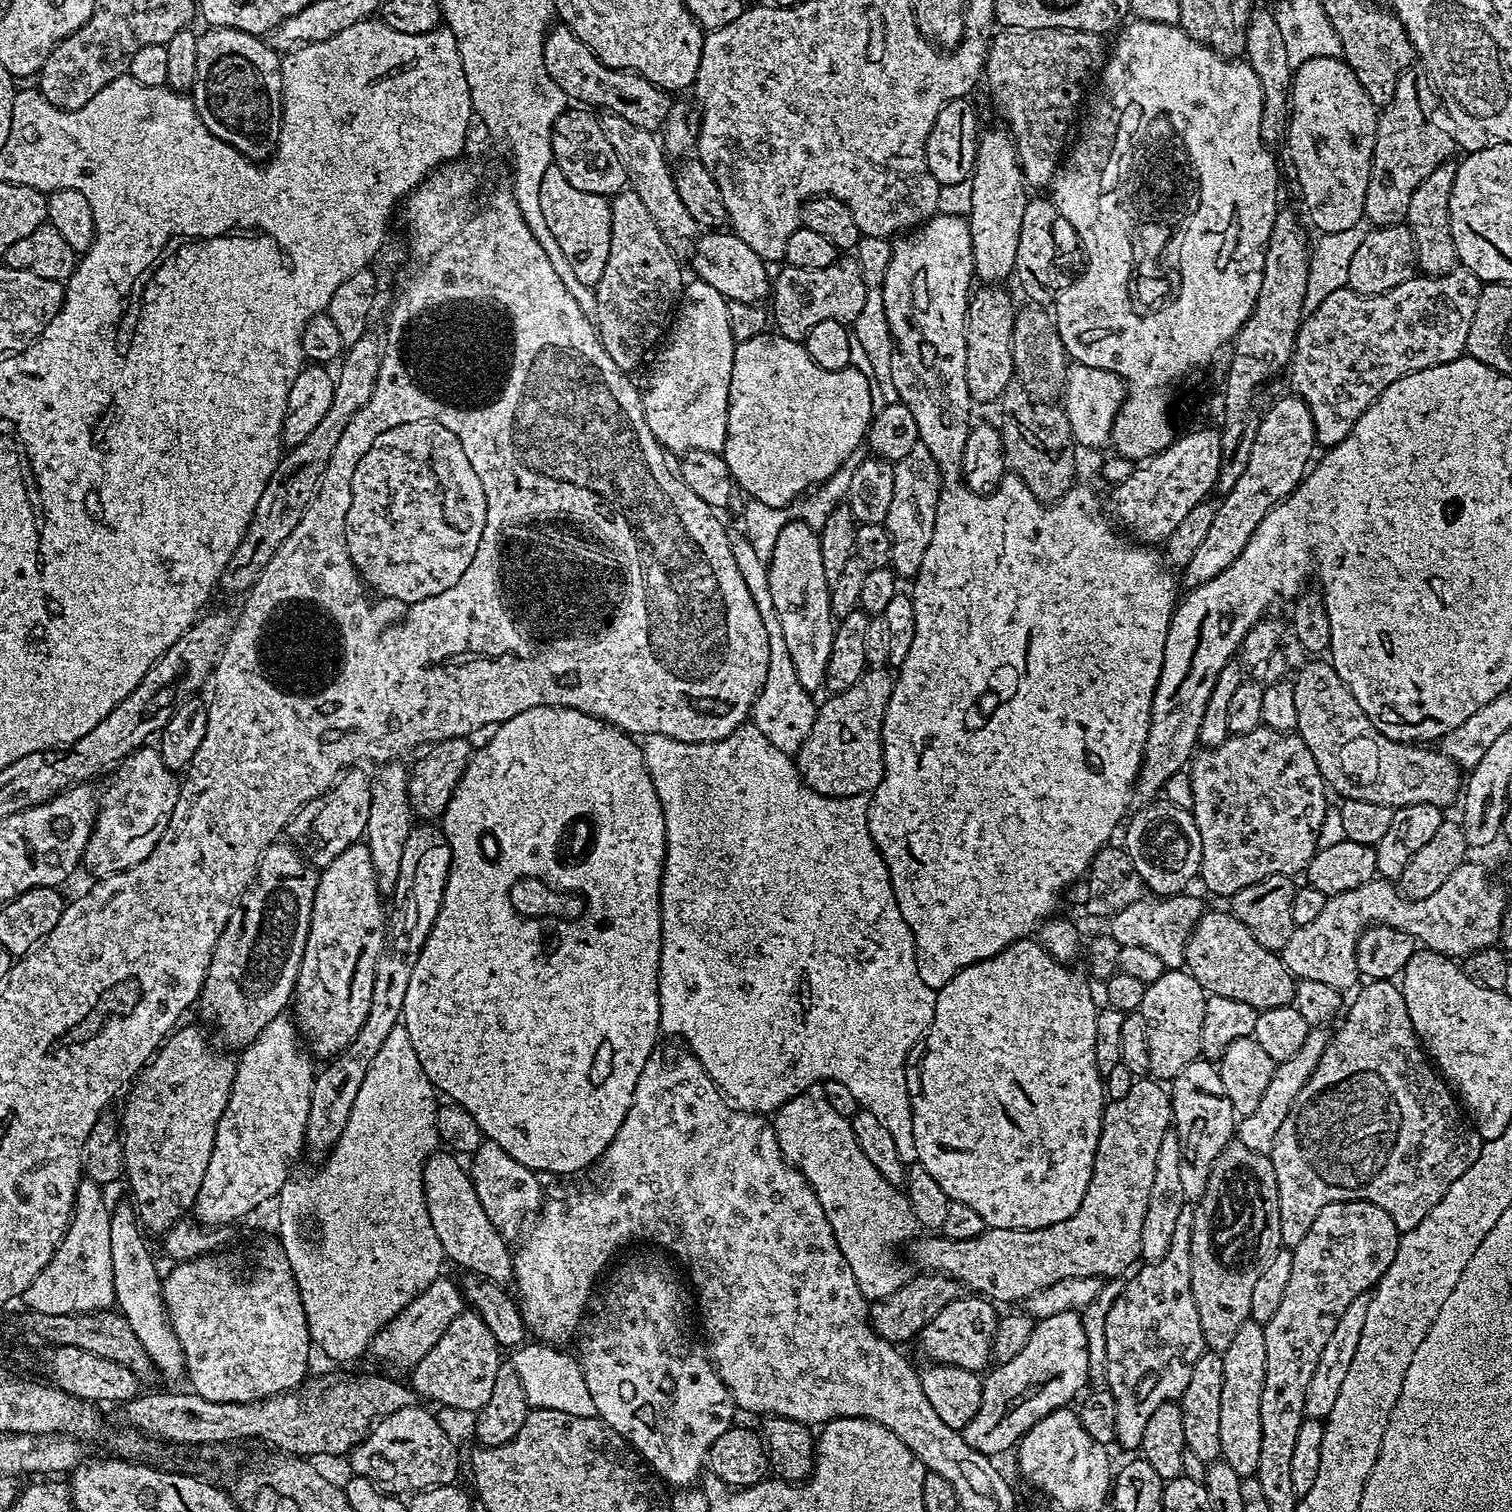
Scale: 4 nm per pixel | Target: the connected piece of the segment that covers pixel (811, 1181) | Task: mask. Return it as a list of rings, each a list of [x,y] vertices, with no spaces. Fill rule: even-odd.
[[[812,1095],[795,1096],[776,1109],[774,1127],[778,1144],[784,1159],[804,1173],[808,1185],[814,1190],[814,1194],[818,1194],[818,1202],[822,1202],[822,1210],[826,1210],[826,1218],[834,1230],[834,1238],[850,1270],[854,1270],[854,1278],[862,1294],[870,1302],[875,1302],[894,1294],[910,1279],[910,1272],[904,1269],[903,1262],[896,1257],[896,1247],[912,1236],[912,1209],[908,1207],[908,1197],[903,1191],[884,1178],[874,1166],[874,1162],[870,1162],[870,1158],[862,1154],[862,1146],[858,1146],[854,1138],[851,1119],[837,1114],[824,1100],[823,1095]]]

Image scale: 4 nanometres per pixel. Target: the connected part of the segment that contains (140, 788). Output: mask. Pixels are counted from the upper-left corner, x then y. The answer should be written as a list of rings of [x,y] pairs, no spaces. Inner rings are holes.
[[[145,746],[131,752],[125,760],[119,761],[118,767],[108,778],[104,793],[101,796],[99,793],[98,796],[96,821],[92,824],[92,833],[86,842],[82,861],[83,871],[88,871],[92,878],[103,878],[112,876],[115,872],[125,872],[127,868],[132,868],[138,862],[142,862],[142,858],[146,858],[150,850],[154,850],[158,838],[162,838],[180,793],[181,781],[177,773],[170,771],[164,765],[159,747],[156,746]]]

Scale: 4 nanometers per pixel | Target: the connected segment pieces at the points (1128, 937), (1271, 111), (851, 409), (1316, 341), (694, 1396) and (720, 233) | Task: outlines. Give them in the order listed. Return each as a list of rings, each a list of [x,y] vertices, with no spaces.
[[[1183,892],[1177,896],[1152,896],[1131,903],[1109,919],[1108,933],[1119,942],[1121,947],[1140,946],[1158,955],[1167,969],[1181,969],[1184,943],[1191,936],[1193,926],[1206,911],[1206,905],[1198,897],[1189,894]]]
[[[1257,7],[1248,20],[1246,30],[1246,46],[1244,47],[1246,63],[1258,74],[1258,82],[1262,86],[1262,138],[1265,144],[1276,146],[1276,143],[1285,139],[1288,130],[1290,115],[1290,93],[1294,65],[1290,58],[1286,58],[1286,46],[1282,34],[1278,30],[1278,22],[1271,11]]]
[[[769,330],[758,338],[750,338],[746,342],[736,345],[734,354],[734,370],[730,374],[730,394],[728,395],[728,437],[724,443],[722,453],[724,461],[728,463],[728,472],[732,475],[733,481],[740,484],[749,493],[751,499],[764,502],[772,507],[785,507],[797,496],[802,496],[809,490],[815,489],[824,480],[833,479],[836,472],[852,456],[852,451],[859,444],[865,443],[868,426],[872,423],[873,413],[871,410],[871,390],[874,387],[868,372],[860,372],[854,367],[846,367],[838,370],[826,370],[815,364],[813,358],[807,352],[805,345],[799,340],[791,340],[785,336]]]
[[[1457,266],[1454,270],[1450,270],[1441,276],[1414,275],[1406,282],[1402,282],[1402,286],[1394,286],[1394,290],[1386,290],[1386,294],[1363,296],[1346,287],[1342,290],[1334,290],[1334,294],[1329,294],[1328,297],[1322,298],[1322,306],[1318,306],[1301,319],[1300,329],[1296,332],[1296,345],[1292,351],[1292,359],[1290,361],[1290,372],[1292,370],[1291,391],[1300,396],[1302,402],[1306,402],[1306,406],[1310,410],[1310,418],[1316,427],[1317,445],[1321,449],[1327,450],[1333,448],[1338,442],[1342,442],[1342,438],[1346,438],[1346,434],[1350,434],[1350,430],[1354,430],[1358,418],[1362,418],[1362,414],[1366,414],[1368,407],[1380,397],[1382,390],[1386,390],[1386,386],[1394,386],[1394,382],[1398,382],[1398,378],[1406,378],[1406,374],[1414,374],[1418,370],[1426,370],[1435,364],[1454,362],[1465,355],[1466,338],[1470,334],[1470,322],[1474,322],[1474,306],[1481,287],[1482,281],[1469,268]]]
[[[632,1260],[629,1264],[618,1264],[619,1263],[607,1273],[607,1276],[609,1275],[608,1281],[606,1281],[606,1276],[603,1283],[595,1289],[594,1295],[590,1301],[590,1311],[587,1313],[586,1323],[579,1333],[579,1336],[581,1335],[580,1354],[578,1353],[580,1370],[585,1376],[587,1389],[590,1390],[590,1395],[594,1398],[594,1404],[597,1406],[597,1416],[605,1420],[614,1430],[618,1430],[618,1434],[624,1436],[625,1440],[640,1453],[640,1458],[644,1461],[645,1465],[647,1465],[651,1471],[653,1468],[653,1470],[657,1472],[655,1475],[659,1477],[661,1481],[669,1480],[670,1483],[674,1484],[673,1486],[695,1485],[697,1481],[701,1479],[702,1469],[705,1467],[708,1458],[708,1448],[722,1434],[726,1434],[728,1428],[733,1427],[735,1420],[732,1419],[738,1415],[737,1406],[735,1402],[732,1401],[730,1390],[722,1382],[722,1378],[719,1374],[716,1373],[716,1367],[712,1364],[705,1345],[701,1343],[698,1336],[698,1341],[696,1341],[696,1336],[692,1333],[694,1312],[693,1309],[691,1312],[688,1307],[690,1307],[691,1304],[693,1307],[694,1300],[682,1276],[682,1281],[680,1281],[679,1274],[676,1273],[670,1265],[663,1264],[660,1260]]]
[[[708,230],[695,241],[696,253],[692,256],[692,268],[702,282],[714,286],[725,300],[737,300],[747,304],[760,304],[770,296],[769,265],[742,238],[728,230]]]

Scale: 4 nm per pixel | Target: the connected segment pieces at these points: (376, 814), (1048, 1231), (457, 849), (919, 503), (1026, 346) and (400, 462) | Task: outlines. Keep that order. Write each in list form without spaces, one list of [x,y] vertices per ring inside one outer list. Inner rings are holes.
[[[389,762],[379,769],[380,772],[371,781],[370,818],[366,818],[366,830],[363,839],[370,850],[372,865],[376,871],[376,881],[381,893],[390,894],[398,882],[398,866],[402,866],[402,850],[406,838],[414,827],[412,807],[408,801],[409,769],[403,768],[400,762]]]
[[[1155,1078],[1133,1079],[1130,1091],[1123,1098],[1105,1103],[1090,1186],[1086,1186],[1082,1206],[1078,1206],[1078,1210],[1066,1218],[1066,1222],[1045,1228],[988,1228],[978,1238],[969,1240],[947,1240],[943,1234],[928,1234],[916,1248],[917,1262],[924,1267],[921,1269],[925,1273],[949,1276],[965,1289],[1001,1305],[1012,1304],[1015,1300],[1027,1301],[1030,1294],[1046,1286],[1054,1286],[1058,1278],[1123,1277],[1141,1259],[1142,1222],[1154,1181],[1158,1148],[1163,1136],[1172,1127],[1169,1089]]]
[[[534,706],[530,710],[522,710],[522,714],[514,714],[514,718],[510,718],[506,722],[495,725],[492,734],[493,736],[485,742],[484,748],[477,747],[473,751],[472,757],[468,760],[466,770],[462,774],[462,778],[458,782],[458,786],[454,790],[454,794],[450,798],[450,802],[446,806],[442,817],[442,831],[445,838],[448,839],[448,845],[452,851],[452,869],[446,882],[442,910],[438,910],[438,918],[426,938],[426,946],[422,946],[422,950],[416,956],[416,961],[412,967],[410,986],[406,989],[406,1002],[404,1003],[402,1023],[404,1029],[410,1034],[410,1042],[414,1046],[414,1054],[418,1054],[418,1062],[422,1062],[422,1070],[437,1093],[444,1095],[445,1092],[449,1096],[447,1099],[451,1103],[460,1105],[467,1110],[477,1122],[483,1135],[498,1146],[502,1146],[502,1150],[506,1150],[506,1154],[510,1154],[510,1158],[514,1158],[514,1162],[522,1162],[522,1166],[526,1166],[531,1172],[537,1174],[553,1172],[556,1176],[568,1176],[571,1172],[580,1172],[583,1168],[590,1167],[591,1164],[593,1167],[608,1149],[614,1134],[618,1134],[618,1126],[622,1126],[622,1122],[634,1102],[634,1090],[638,1086],[638,1078],[642,1074],[642,1066],[646,1066],[648,1059],[657,1051],[656,1039],[661,1039],[662,1036],[660,1030],[660,939],[662,938],[662,926],[660,925],[660,883],[664,873],[666,822],[664,821],[656,787],[652,781],[652,775],[648,772],[648,767],[644,761],[643,747],[629,733],[624,732],[620,728],[615,728],[612,724],[606,723],[605,720],[599,720],[582,710],[574,710],[573,708]],[[579,816],[589,816],[596,823],[596,841],[593,842],[592,849],[588,852],[588,857],[581,864],[563,864],[556,857],[556,847],[560,844],[560,835],[564,832],[564,824],[578,819]],[[486,838],[494,838],[496,843],[496,852],[489,856],[484,853]]]
[[[923,443],[915,444],[905,458],[895,461],[894,502],[890,502],[890,514],[886,527],[892,539],[891,569],[897,577],[915,577],[922,566],[926,546],[934,538],[934,518],[940,501],[940,487],[943,484],[940,468],[932,452]]]
[[[1021,307],[1016,313],[1012,353],[1014,354],[1015,379],[1035,400],[1052,402],[1064,391],[1064,379],[1068,376],[1070,357],[1062,344],[1062,338],[1056,329],[1056,321],[1048,316],[1043,307]]]
[[[424,416],[422,419],[411,419],[407,422],[399,421],[396,426],[380,430],[370,440],[370,444],[366,446],[366,450],[360,454],[360,458],[356,460],[356,464],[352,468],[352,474],[350,474],[350,480],[348,480],[348,506],[346,506],[344,520],[342,520],[346,550],[348,550],[348,554],[350,554],[350,558],[354,563],[358,565],[366,565],[367,568],[367,560],[372,560],[368,564],[368,568],[372,572],[387,570],[388,564],[384,561],[387,556],[400,556],[400,565],[396,568],[396,584],[400,588],[405,588],[405,590],[400,590],[407,593],[410,598],[426,598],[428,594],[446,590],[446,586],[450,586],[460,576],[460,572],[464,568],[468,572],[468,568],[472,568],[476,558],[478,558],[480,548],[476,548],[476,544],[480,544],[480,524],[484,524],[484,496],[481,495],[480,484],[476,484],[476,476],[472,476],[472,472],[468,472],[468,476],[464,476],[464,468],[468,468],[468,464],[464,464],[465,452],[460,452],[460,449],[462,448],[456,448],[456,444],[452,444],[452,432],[444,432],[444,428],[432,424],[431,418]],[[384,516],[388,516],[388,520],[392,522],[390,528],[374,528],[374,518],[384,522]]]

